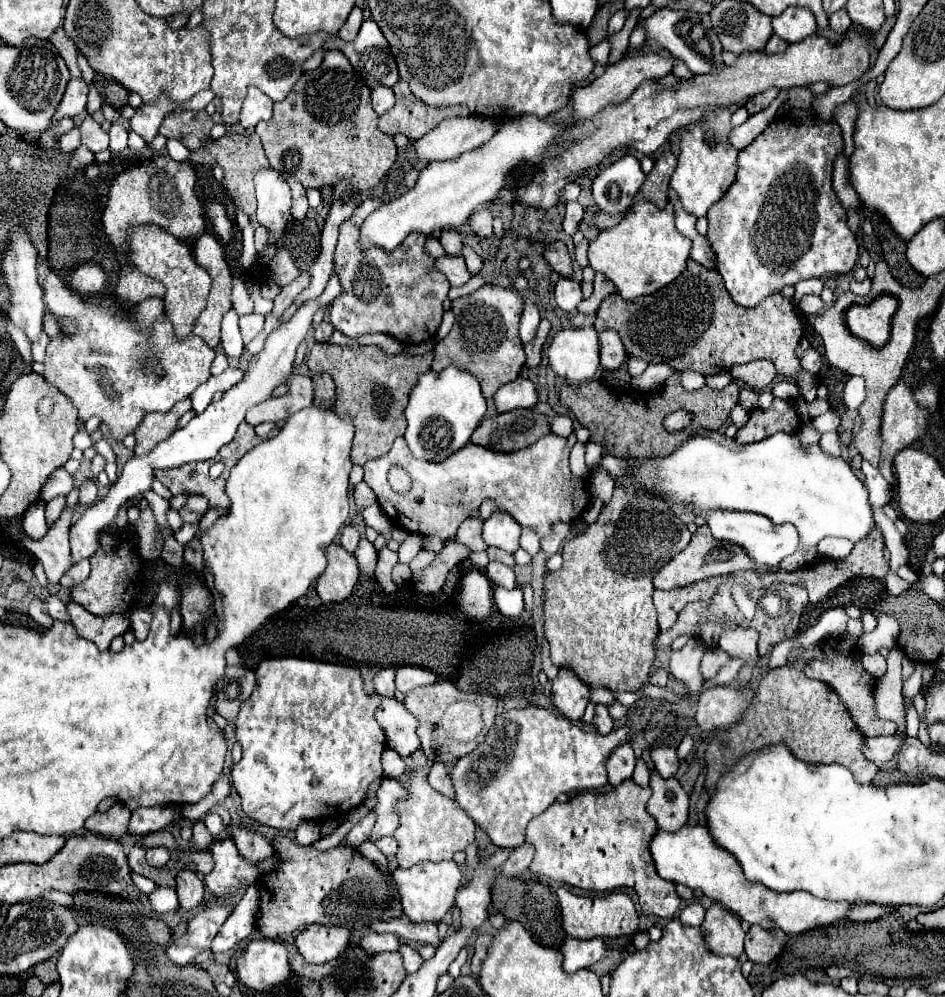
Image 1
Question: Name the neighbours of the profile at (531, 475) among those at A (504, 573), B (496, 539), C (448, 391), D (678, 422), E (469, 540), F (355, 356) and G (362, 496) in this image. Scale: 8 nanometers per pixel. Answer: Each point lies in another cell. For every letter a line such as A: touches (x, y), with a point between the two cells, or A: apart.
A: apart
B: touches (513, 517)
C: touches (432, 460)
D: apart
E: touches (459, 527)
F: touches (385, 453)
G: touches (371, 490)

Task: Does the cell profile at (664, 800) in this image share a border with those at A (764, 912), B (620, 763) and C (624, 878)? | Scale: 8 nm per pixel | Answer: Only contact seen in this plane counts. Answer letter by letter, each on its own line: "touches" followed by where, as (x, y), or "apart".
A: touches (670, 830)
B: apart
C: touches (646, 808)

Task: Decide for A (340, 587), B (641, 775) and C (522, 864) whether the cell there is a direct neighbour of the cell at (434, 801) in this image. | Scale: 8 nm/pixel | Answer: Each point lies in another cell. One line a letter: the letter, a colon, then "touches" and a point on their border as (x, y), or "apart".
A: apart
B: apart
C: apart

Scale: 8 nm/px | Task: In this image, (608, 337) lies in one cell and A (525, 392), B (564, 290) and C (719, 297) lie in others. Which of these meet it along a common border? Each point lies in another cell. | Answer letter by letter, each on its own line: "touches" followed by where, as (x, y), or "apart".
A: apart
B: apart
C: touches (619, 336)

